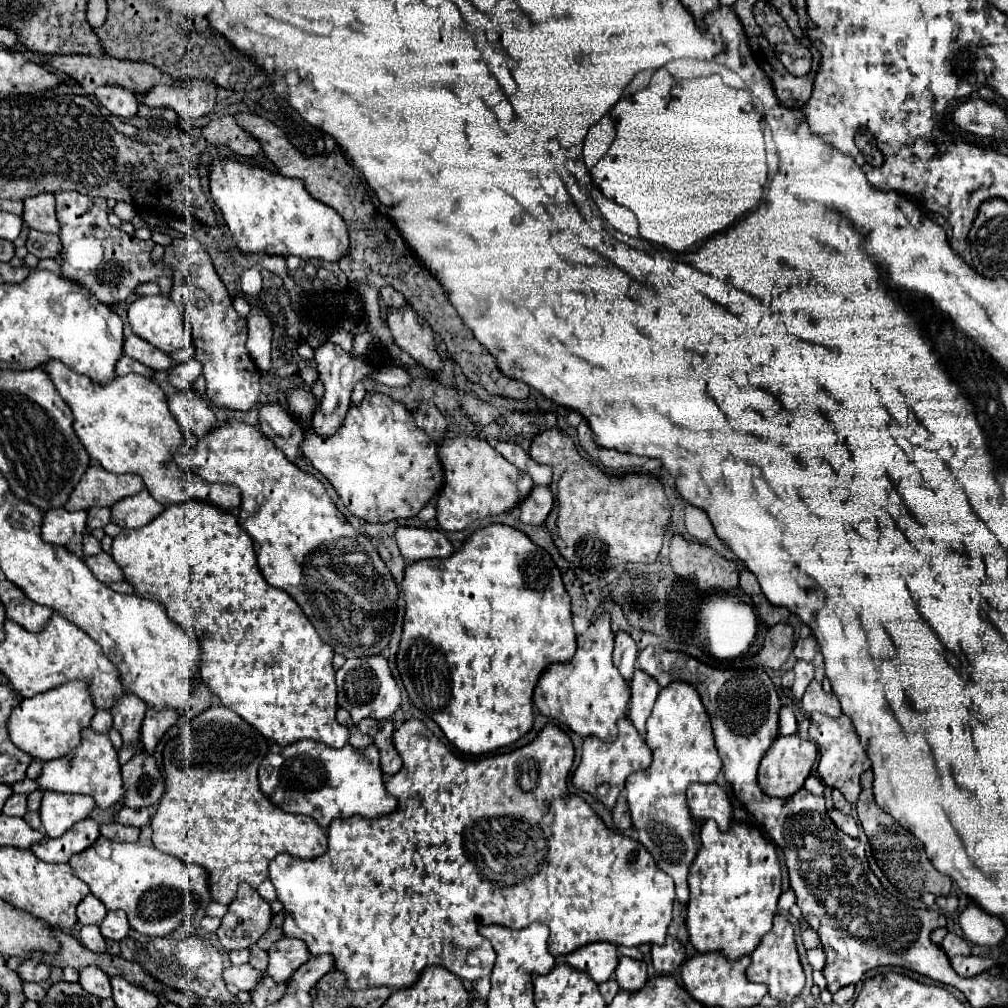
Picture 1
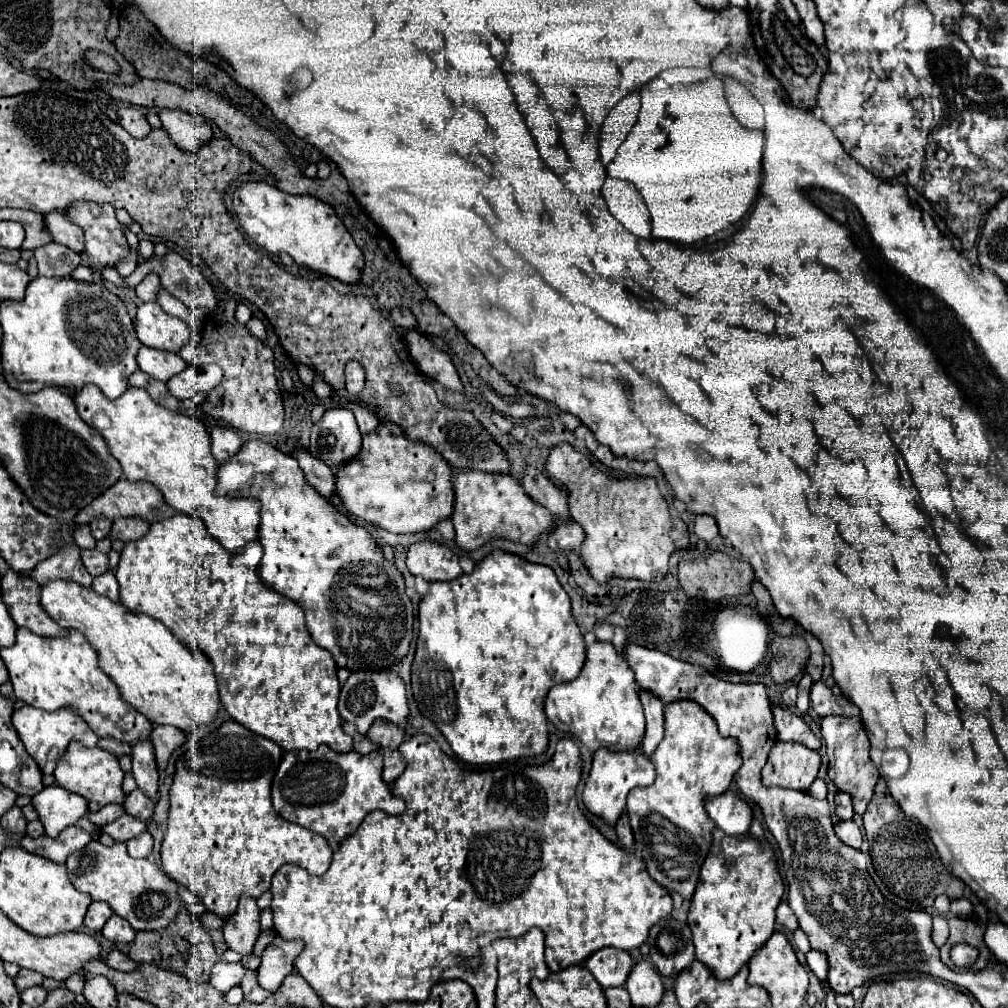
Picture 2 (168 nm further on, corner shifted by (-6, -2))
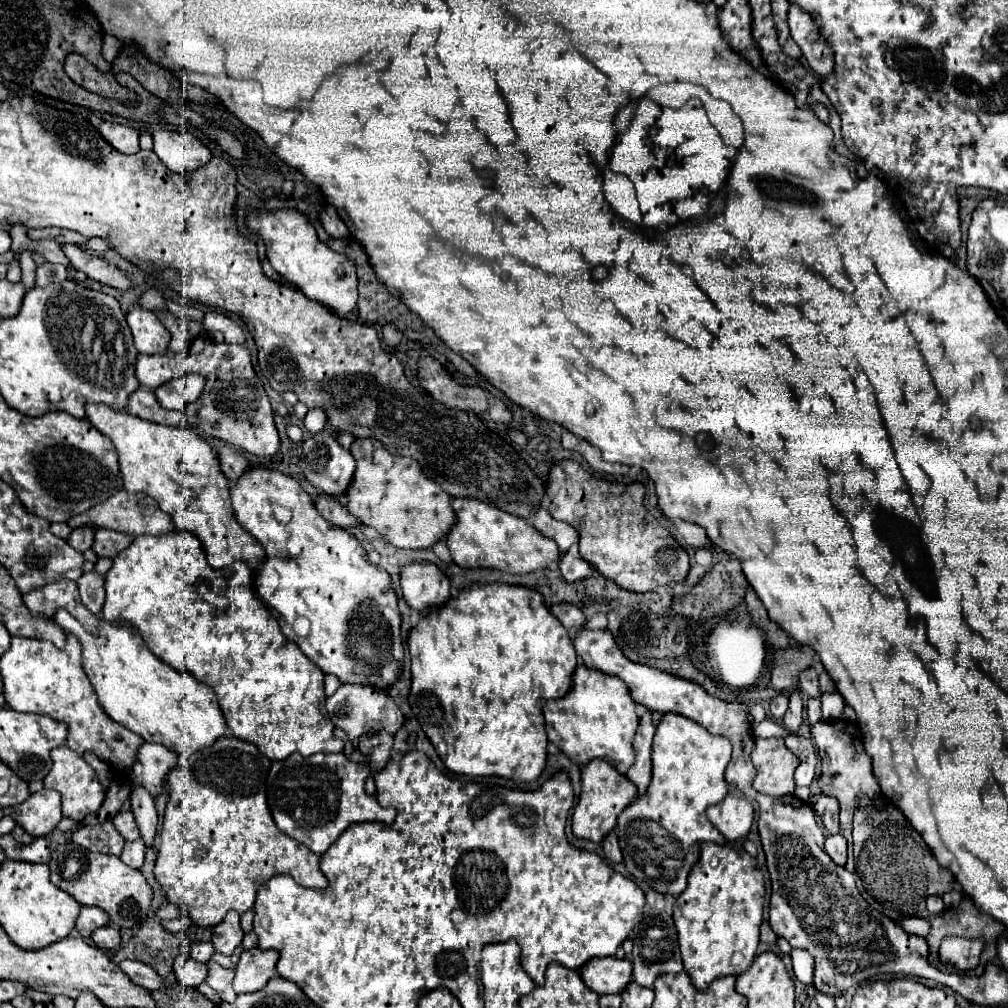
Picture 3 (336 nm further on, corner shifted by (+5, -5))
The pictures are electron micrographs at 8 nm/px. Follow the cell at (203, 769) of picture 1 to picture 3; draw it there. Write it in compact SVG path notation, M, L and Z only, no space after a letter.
M234 736L220 738L214 746L194 752L182 760L168 776L170 800L166 806L164 826L160 832L160 848L154 866L154 876L162 886L166 900L180 906L184 914L192 918L196 926L214 928L228 910L244 914L252 908L256 890L276 874L292 876L296 884L304 888L326 888L328 880L320 870L320 856L312 854L306 846L288 838L272 822L272 814L266 804L266 788L260 776L270 770L270 760L258 752L252 742L244 742Z

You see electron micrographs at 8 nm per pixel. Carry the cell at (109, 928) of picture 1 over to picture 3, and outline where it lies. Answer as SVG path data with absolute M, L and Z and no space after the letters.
M102 926L92 932L92 944L98 946L100 950L114 950L120 944L120 934L112 926Z

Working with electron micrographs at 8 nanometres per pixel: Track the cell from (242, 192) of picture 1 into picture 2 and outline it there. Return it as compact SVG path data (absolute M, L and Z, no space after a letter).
M265 181L241 183L233 193L233 209L249 239L271 255L287 253L295 263L345 283L357 283L363 253L335 209L311 195L291 195Z

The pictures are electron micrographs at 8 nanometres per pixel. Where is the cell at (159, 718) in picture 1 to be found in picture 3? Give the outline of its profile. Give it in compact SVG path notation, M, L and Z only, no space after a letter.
M146 742L138 750L138 762L132 768L134 782L150 790L150 794L156 798L162 792L164 776L176 766L178 754L164 748L162 744L150 744Z

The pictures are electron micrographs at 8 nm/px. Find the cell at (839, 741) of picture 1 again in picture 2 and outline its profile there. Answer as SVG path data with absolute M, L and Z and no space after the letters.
M831 715L821 721L821 737L827 745L827 757L829 757L829 779L839 791L847 791L853 797L853 809L855 813L863 815L865 807L873 795L873 787L879 779L879 771L869 759L869 739L863 729L863 723L859 717L839 717Z

